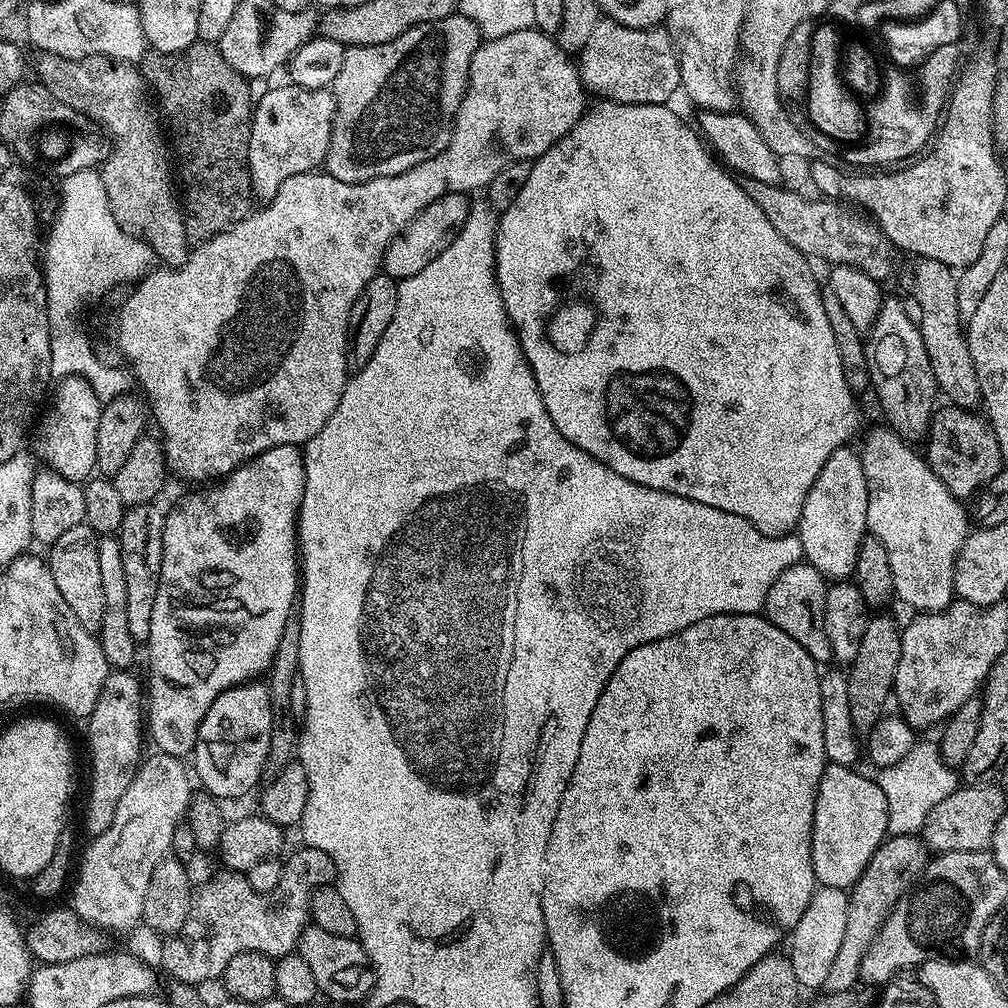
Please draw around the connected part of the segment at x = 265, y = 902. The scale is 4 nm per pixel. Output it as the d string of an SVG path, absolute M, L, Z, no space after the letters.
M300 846L293 854L292 868L291 864L284 867L279 886L269 896L254 891L247 875L231 870L221 873L195 889L186 922L182 922L179 932L163 941L159 967L164 967L171 979L203 986L215 976L223 977L226 962L234 954L258 952L273 958L293 955L301 934L310 924L313 891L336 879L336 867L330 856L307 846Z

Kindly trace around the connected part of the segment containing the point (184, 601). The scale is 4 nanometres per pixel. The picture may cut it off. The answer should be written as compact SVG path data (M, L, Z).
M287 444L286 446L274 446L270 450L266 450L262 454L258 454L249 460L247 464L240 465L230 475L225 476L215 482L209 483L207 486L200 486L197 492L192 492L189 496L184 496L172 509L168 512L168 517L164 520L164 528L159 529L160 549L162 550L162 560L160 562L160 581L156 587L154 594L154 610L150 613L150 628L146 647L148 647L148 684L146 680L146 730L152 734L152 740L156 743L155 747L159 751L170 754L171 756L187 757L191 753L192 747L196 745L196 735L198 734L198 726L202 722L202 718L206 714L208 707L214 702L214 698L218 698L218 694L222 694L226 690L230 690L239 684L246 684L255 681L268 667L272 664L272 659L276 656L276 651L280 648L280 639L284 636L284 627L288 624L288 615L293 615L294 601L298 596L298 509L300 506L300 490L302 487L302 452L297 445Z

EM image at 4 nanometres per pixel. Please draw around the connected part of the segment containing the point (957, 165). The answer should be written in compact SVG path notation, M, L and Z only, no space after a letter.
M991 47L982 55L975 51L964 61L951 85L938 131L930 147L907 166L900 166L895 170L876 170L871 174L860 174L864 176L851 176L850 173L843 172L848 170L841 167L839 163L831 164L830 161L824 160L825 158L809 160L806 164L808 180L816 191L813 193L830 200L844 201L849 205L857 204L858 207L865 208L860 210L871 217L876 227L884 233L884 239L889 240L893 248L901 253L912 252L908 254L921 260L942 262L953 270L962 270L970 266L970 262L974 262L974 258L982 254L982 242L986 242L986 233L989 232L990 226L994 226L994 222L1002 218L1003 188L1006 185L1004 168L996 157L998 150L992 142L995 51Z

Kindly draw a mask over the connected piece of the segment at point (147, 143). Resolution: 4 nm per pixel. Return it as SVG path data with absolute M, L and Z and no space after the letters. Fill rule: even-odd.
M43 53L37 55L36 57L38 57L36 60L36 76L38 79L40 79L40 81L38 81L39 87L43 89L43 91L47 92L55 103L65 104L67 108L73 108L74 111L77 112L81 117L89 116L89 118L97 124L93 125L95 125L95 127L99 129L99 131L106 137L107 143L108 140L110 143L112 143L109 148L107 145L106 155L103 157L102 163L99 165L98 173L100 175L100 182L105 190L106 202L110 206L112 216L118 222L118 226L126 234L130 234L136 240L141 240L141 242L143 242L143 244L152 252L153 257L155 257L157 261L160 260L159 263L161 265L175 266L178 264L183 264L184 258L190 248L190 237L184 230L184 214L181 205L178 203L178 196L174 191L174 184L170 179L169 169L168 172L166 169L164 169L164 160L162 157L160 157L160 140L162 144L162 136L161 133L160 136L158 133L156 133L156 124L154 121L152 121L151 114L148 113L147 102L144 101L144 92L146 96L146 85L143 76L140 75L139 71L137 71L137 69L133 67L131 63L127 63L122 60L112 60L110 57L106 56L90 56L78 58L77 60L71 60L70 58L55 56L52 53Z

